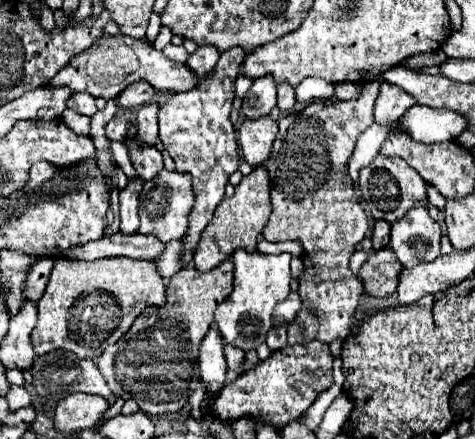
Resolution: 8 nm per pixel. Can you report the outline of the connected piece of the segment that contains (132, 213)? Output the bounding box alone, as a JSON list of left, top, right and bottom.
[120,178,142,234]

